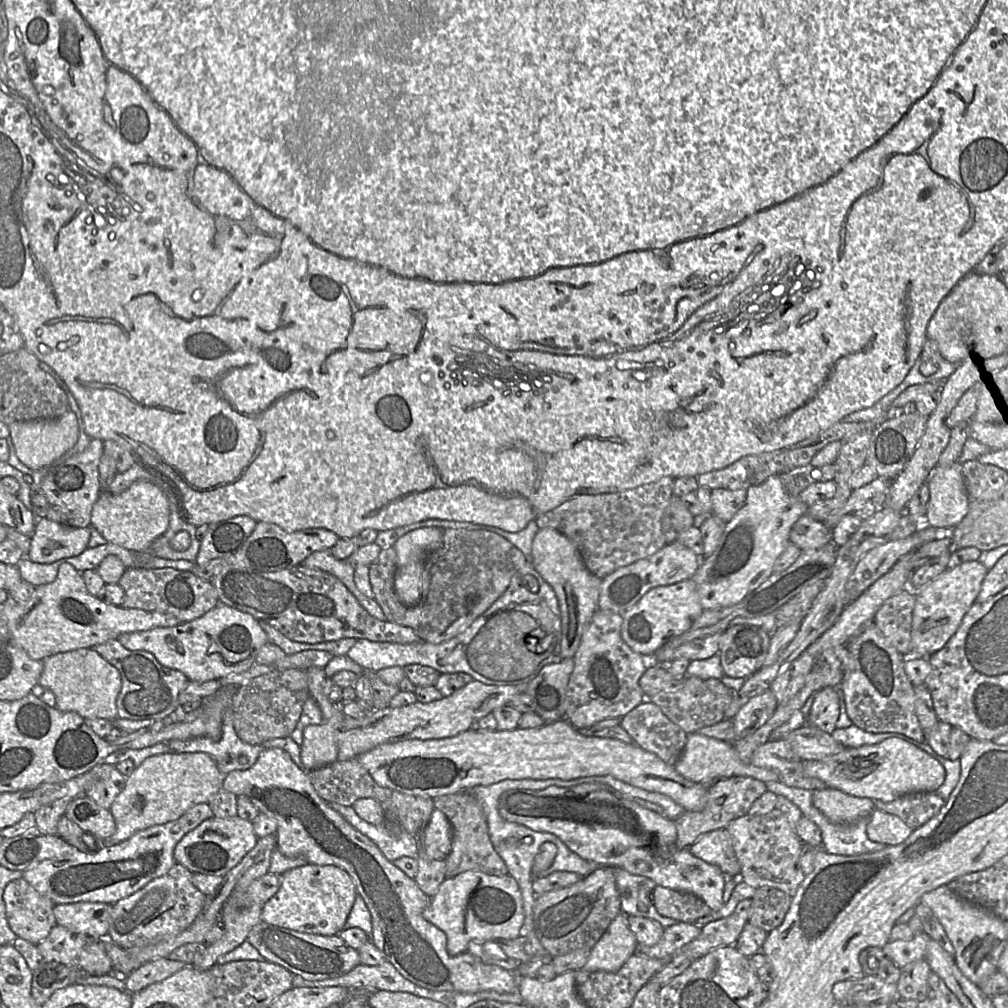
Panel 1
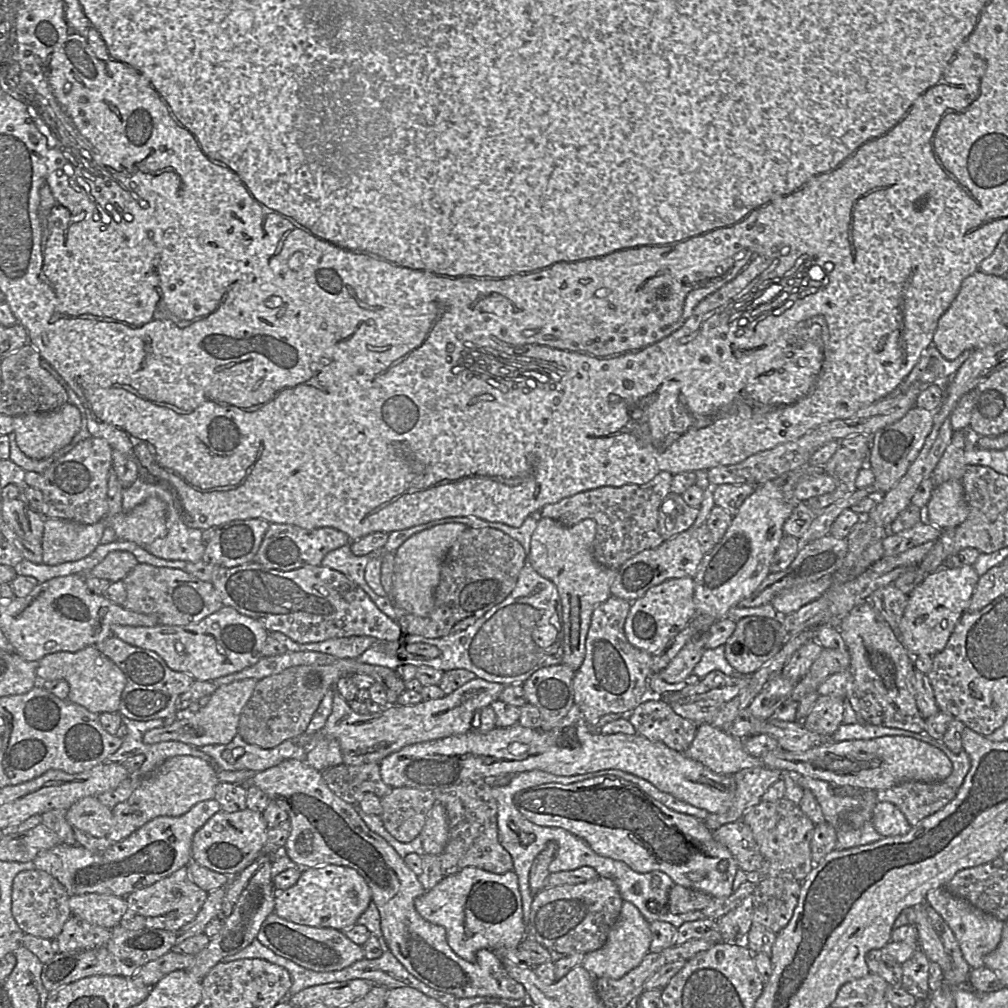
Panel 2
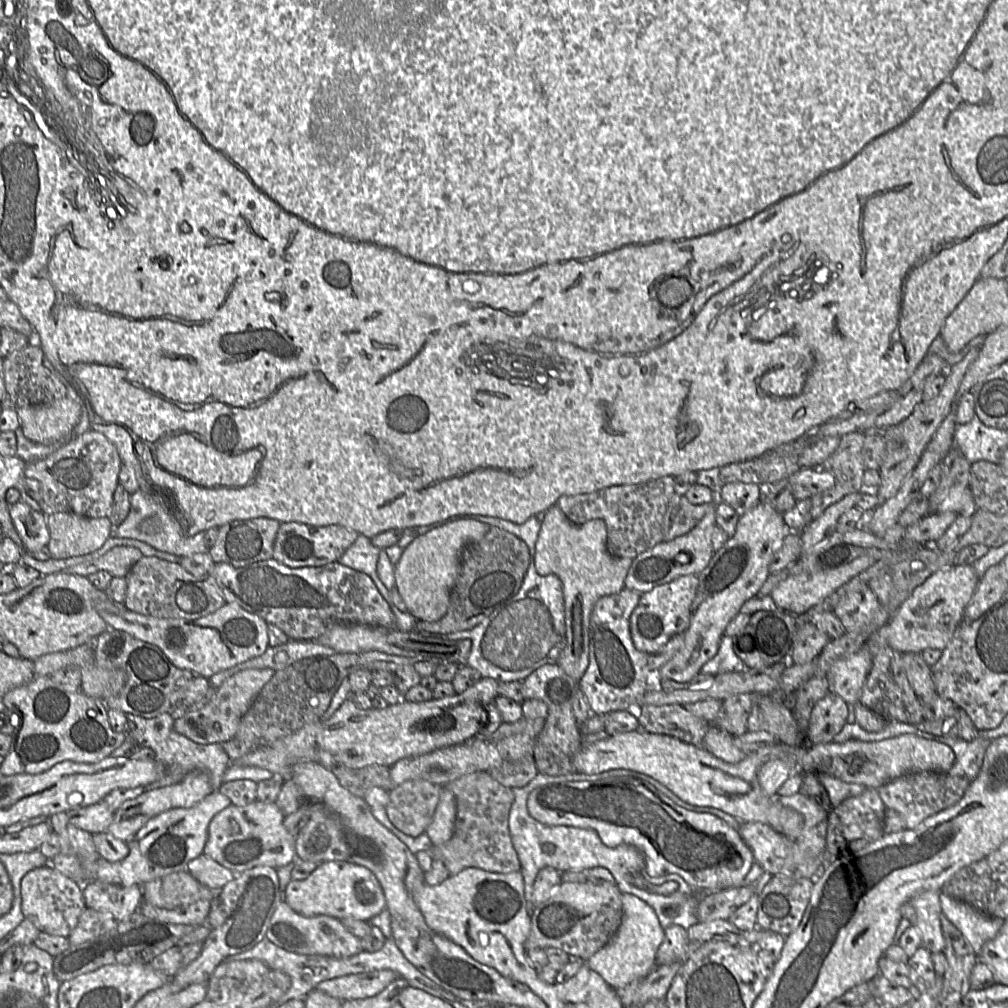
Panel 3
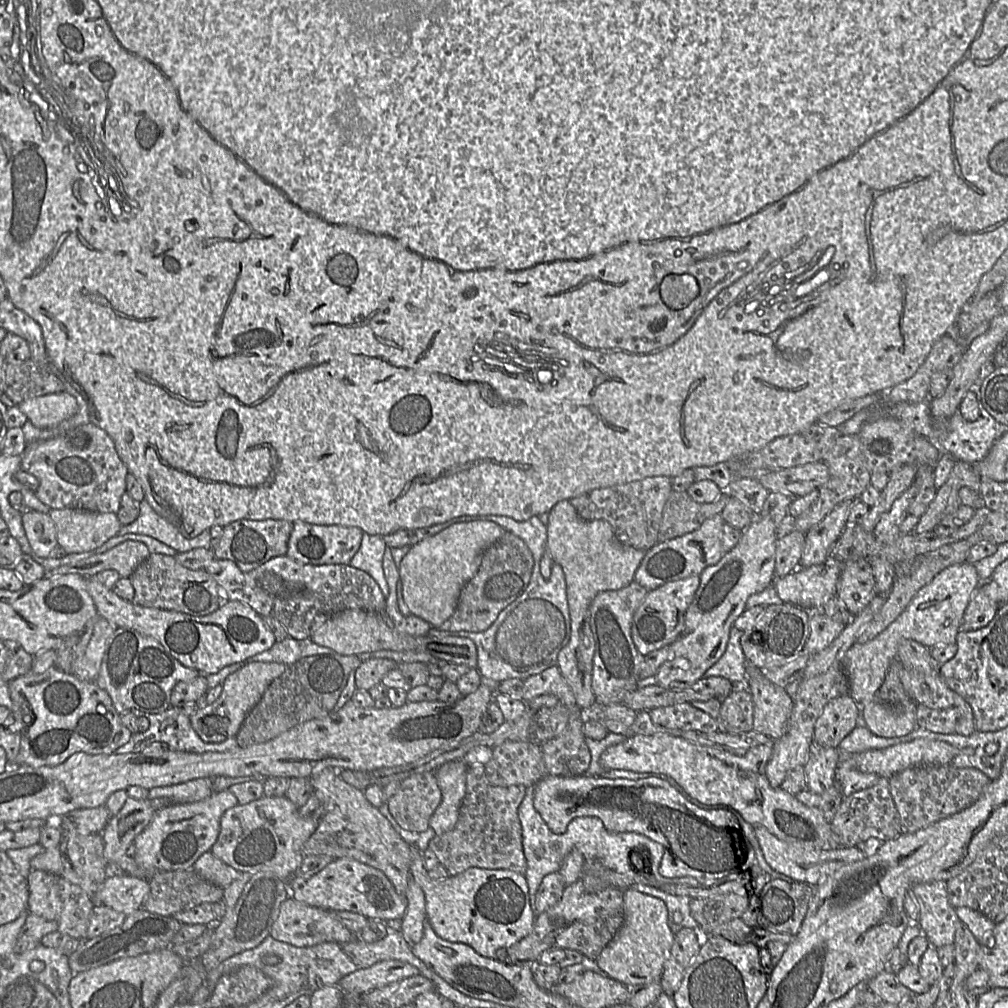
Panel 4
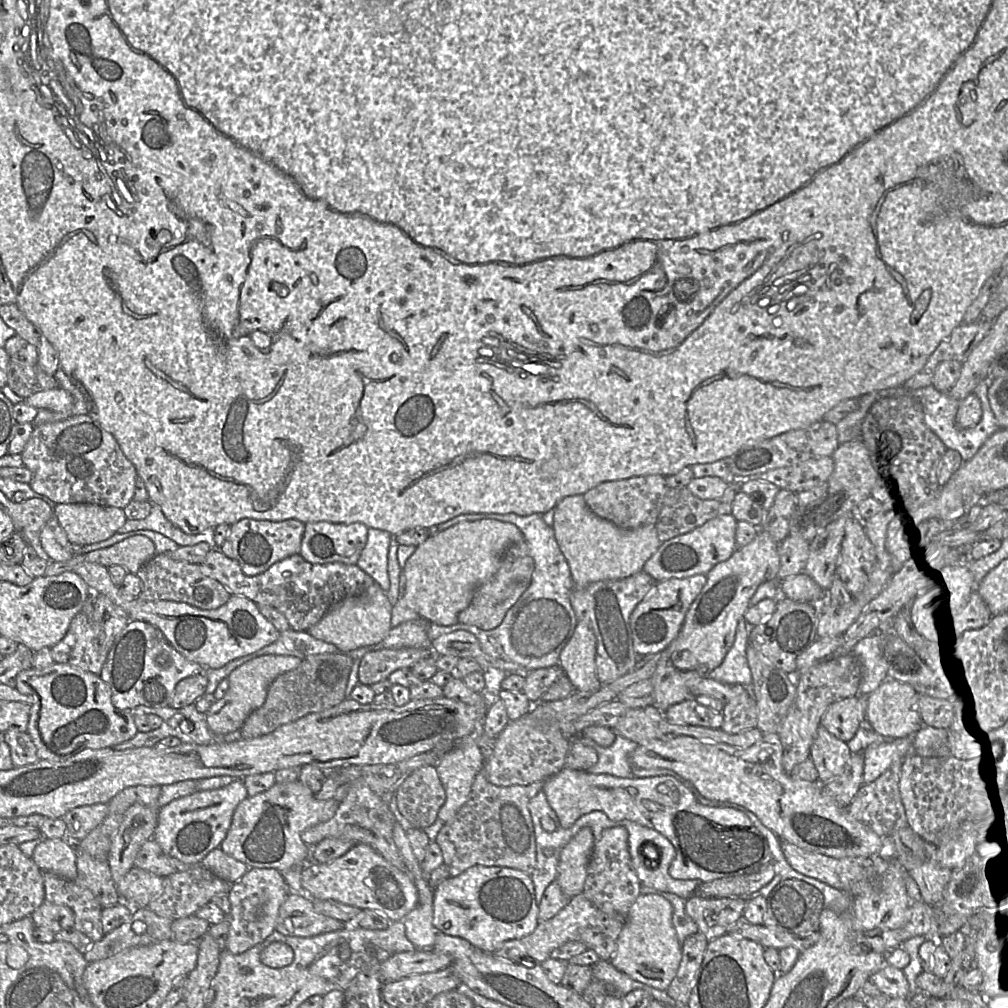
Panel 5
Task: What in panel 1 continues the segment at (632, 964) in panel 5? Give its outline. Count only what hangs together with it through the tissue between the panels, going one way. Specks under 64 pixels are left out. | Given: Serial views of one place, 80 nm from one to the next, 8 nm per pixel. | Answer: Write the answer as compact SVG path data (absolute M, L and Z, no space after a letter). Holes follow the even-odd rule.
M621 912L591 949L583 966L585 971L617 972L637 952L638 942L629 928L628 917Z

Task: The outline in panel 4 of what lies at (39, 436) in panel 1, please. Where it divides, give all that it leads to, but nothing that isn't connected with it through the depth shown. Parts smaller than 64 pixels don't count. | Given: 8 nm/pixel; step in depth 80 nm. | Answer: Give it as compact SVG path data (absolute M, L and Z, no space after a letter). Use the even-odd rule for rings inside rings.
M66 391L34 397L18 404L33 426L52 427L73 416L77 411L76 399Z

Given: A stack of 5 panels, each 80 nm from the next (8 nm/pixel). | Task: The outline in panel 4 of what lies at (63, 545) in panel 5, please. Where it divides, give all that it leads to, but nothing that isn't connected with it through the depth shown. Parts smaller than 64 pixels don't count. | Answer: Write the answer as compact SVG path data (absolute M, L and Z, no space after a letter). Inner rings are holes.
M24 509L21 520L29 544L37 556L48 558L53 550L59 548L56 527L49 513Z

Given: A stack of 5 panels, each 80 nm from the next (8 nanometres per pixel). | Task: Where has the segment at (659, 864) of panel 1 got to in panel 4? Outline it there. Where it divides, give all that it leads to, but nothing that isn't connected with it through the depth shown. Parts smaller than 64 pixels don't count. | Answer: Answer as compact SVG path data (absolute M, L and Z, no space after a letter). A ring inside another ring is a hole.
M547 775L540 780L534 788L533 805L537 812L541 815L547 826L552 832L556 834L563 834L567 830L568 824L577 817L594 816L601 819L605 829L609 833L623 833L623 832L635 832L647 836L651 840L661 844L664 847L664 855L659 865L660 875L667 878L676 877L692 877L697 880L699 886L711 885L716 880L723 877L739 874L743 872L749 872L751 868L757 863L756 852L761 851L759 843L755 836L754 825L746 822L744 818L735 810L730 807L711 808L711 810L701 809L692 802L688 801L675 787L673 787L668 781L660 779L659 777L650 777L646 779L626 779L626 778L604 778L599 776L581 775L576 777L564 777L564 776L551 776Z

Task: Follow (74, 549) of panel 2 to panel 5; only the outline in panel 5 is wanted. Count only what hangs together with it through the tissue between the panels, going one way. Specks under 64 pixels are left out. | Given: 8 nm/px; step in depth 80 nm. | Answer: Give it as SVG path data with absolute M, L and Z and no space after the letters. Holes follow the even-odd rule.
M60 503L53 507L72 545L86 546L101 542L118 532L125 523L123 508L89 503Z

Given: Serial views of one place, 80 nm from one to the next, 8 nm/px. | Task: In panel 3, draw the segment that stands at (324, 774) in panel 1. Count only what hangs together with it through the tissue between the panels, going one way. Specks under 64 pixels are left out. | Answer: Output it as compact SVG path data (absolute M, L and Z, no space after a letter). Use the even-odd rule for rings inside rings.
M336 765L332 771L339 783L358 797L363 797L371 787L380 787L386 791L395 787L387 766L370 765L363 768L348 768L343 765Z

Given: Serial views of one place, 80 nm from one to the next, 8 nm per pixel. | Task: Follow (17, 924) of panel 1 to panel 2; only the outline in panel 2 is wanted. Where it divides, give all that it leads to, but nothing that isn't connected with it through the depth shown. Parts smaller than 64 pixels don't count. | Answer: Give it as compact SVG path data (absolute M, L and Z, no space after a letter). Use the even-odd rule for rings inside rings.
M43 870L20 872L13 880L11 897L12 915L24 934L55 939L72 916L69 907L70 894L56 878Z

